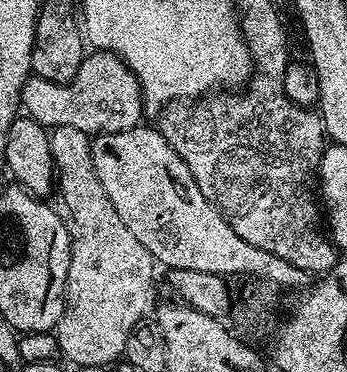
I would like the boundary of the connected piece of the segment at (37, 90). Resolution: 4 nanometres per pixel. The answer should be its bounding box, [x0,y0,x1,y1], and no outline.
[21,49,145,137]

